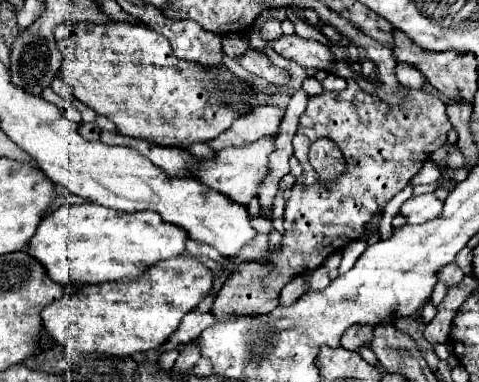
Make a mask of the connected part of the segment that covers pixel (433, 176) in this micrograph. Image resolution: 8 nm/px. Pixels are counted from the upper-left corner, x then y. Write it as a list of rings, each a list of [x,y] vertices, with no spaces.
[[[427,160],[423,164],[423,168],[419,170],[419,174],[415,178],[411,178],[411,184],[413,186],[415,184],[433,184],[433,182],[437,182],[441,178],[441,174],[443,174],[443,170],[437,168],[437,164],[433,164],[433,160]]]

